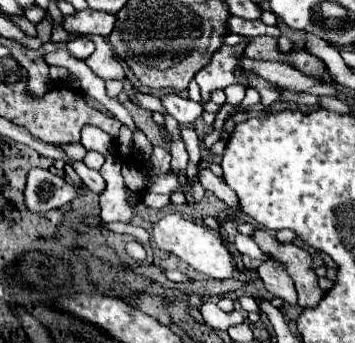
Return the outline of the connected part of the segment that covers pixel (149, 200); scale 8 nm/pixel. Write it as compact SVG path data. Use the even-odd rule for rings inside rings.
M147 191L143 197L143 203L148 207L160 209L170 203L170 196Z

